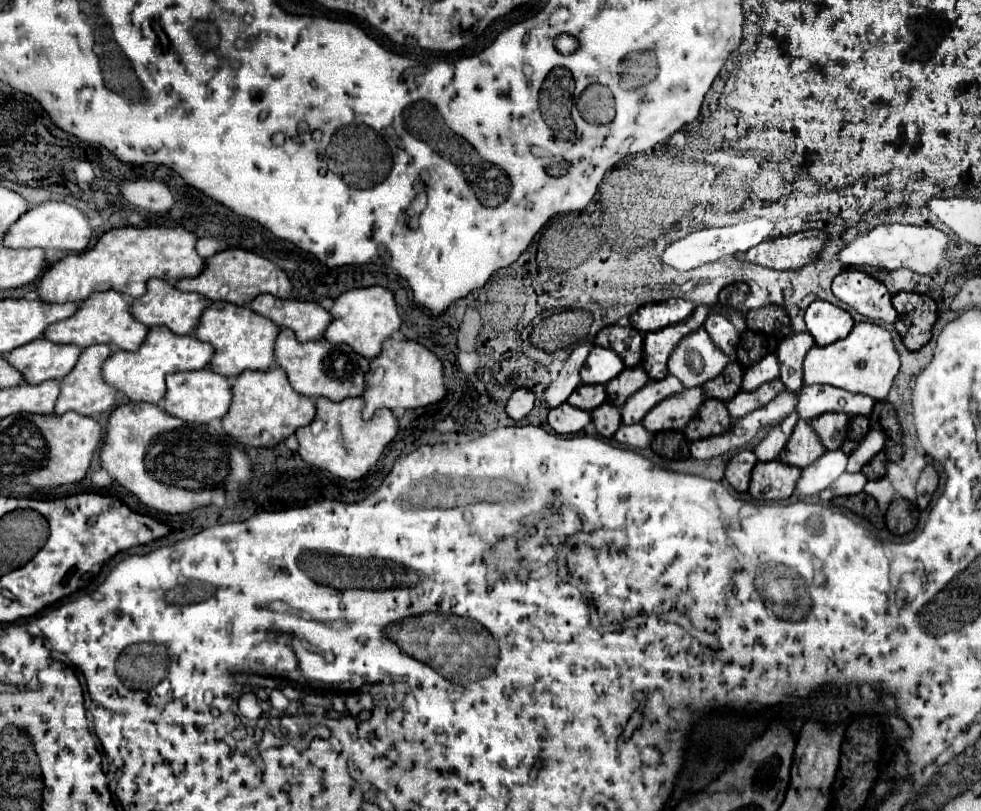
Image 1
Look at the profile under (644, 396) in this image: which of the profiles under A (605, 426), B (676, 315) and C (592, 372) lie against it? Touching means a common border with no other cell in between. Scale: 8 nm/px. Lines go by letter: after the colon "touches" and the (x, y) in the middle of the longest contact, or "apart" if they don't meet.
A: touches (621, 416)
B: apart
C: apart

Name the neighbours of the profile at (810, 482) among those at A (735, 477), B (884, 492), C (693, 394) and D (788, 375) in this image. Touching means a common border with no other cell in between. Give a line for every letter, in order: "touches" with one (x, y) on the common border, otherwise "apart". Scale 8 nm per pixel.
A: apart
B: apart
C: apart
D: apart

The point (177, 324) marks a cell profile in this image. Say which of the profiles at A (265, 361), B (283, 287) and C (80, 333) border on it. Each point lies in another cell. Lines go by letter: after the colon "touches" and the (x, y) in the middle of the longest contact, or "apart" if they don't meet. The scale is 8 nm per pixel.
A: touches (199, 317)
B: touches (192, 291)
C: touches (135, 318)

